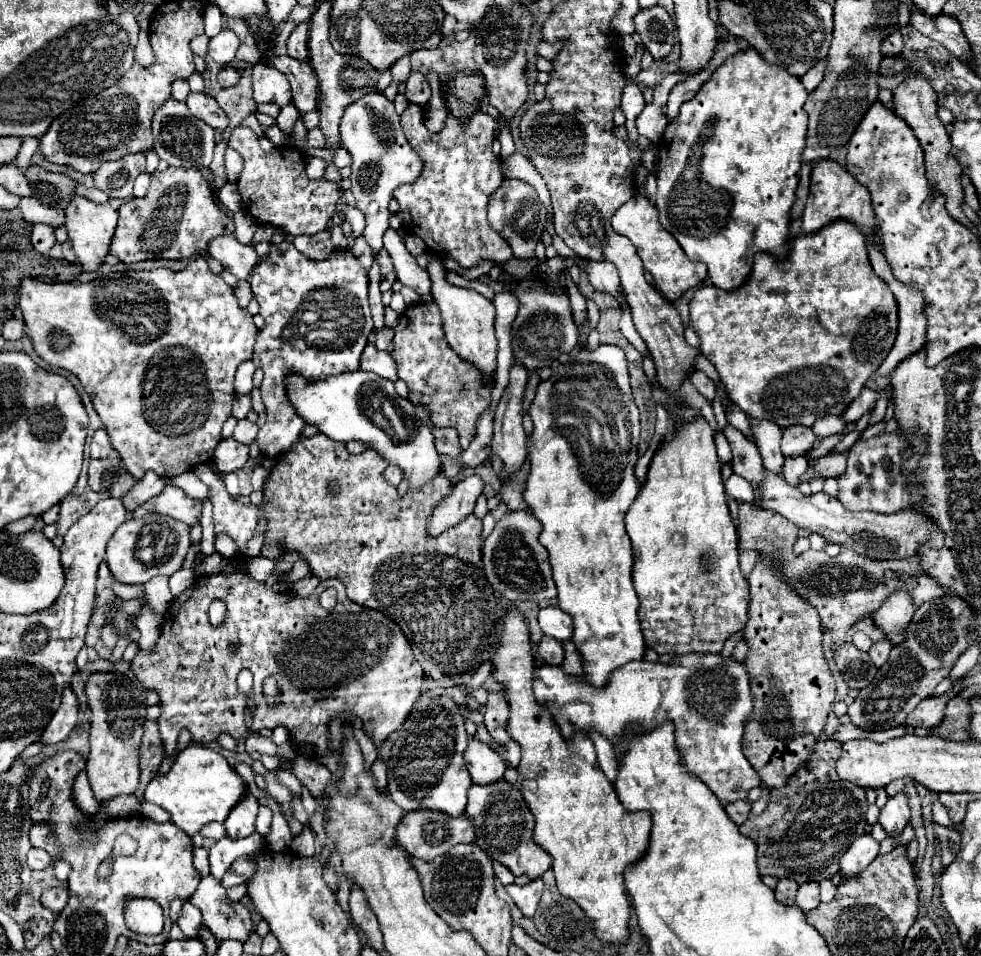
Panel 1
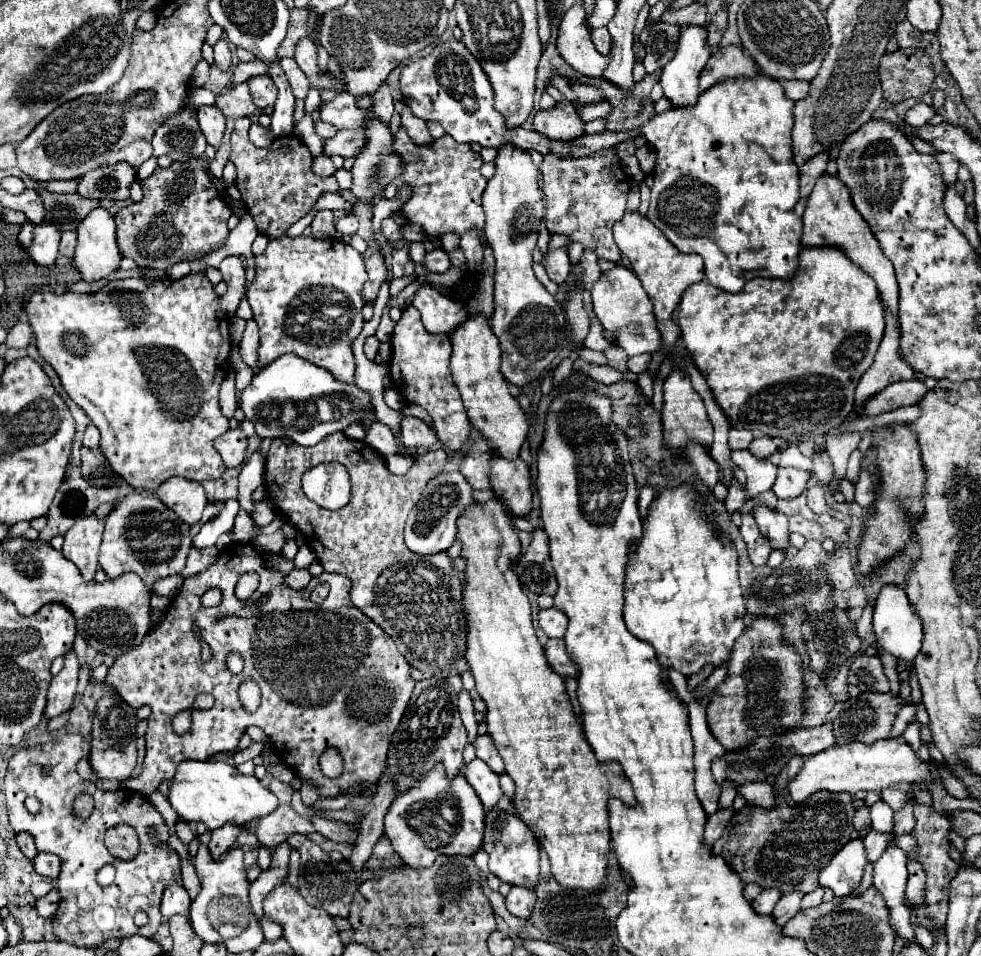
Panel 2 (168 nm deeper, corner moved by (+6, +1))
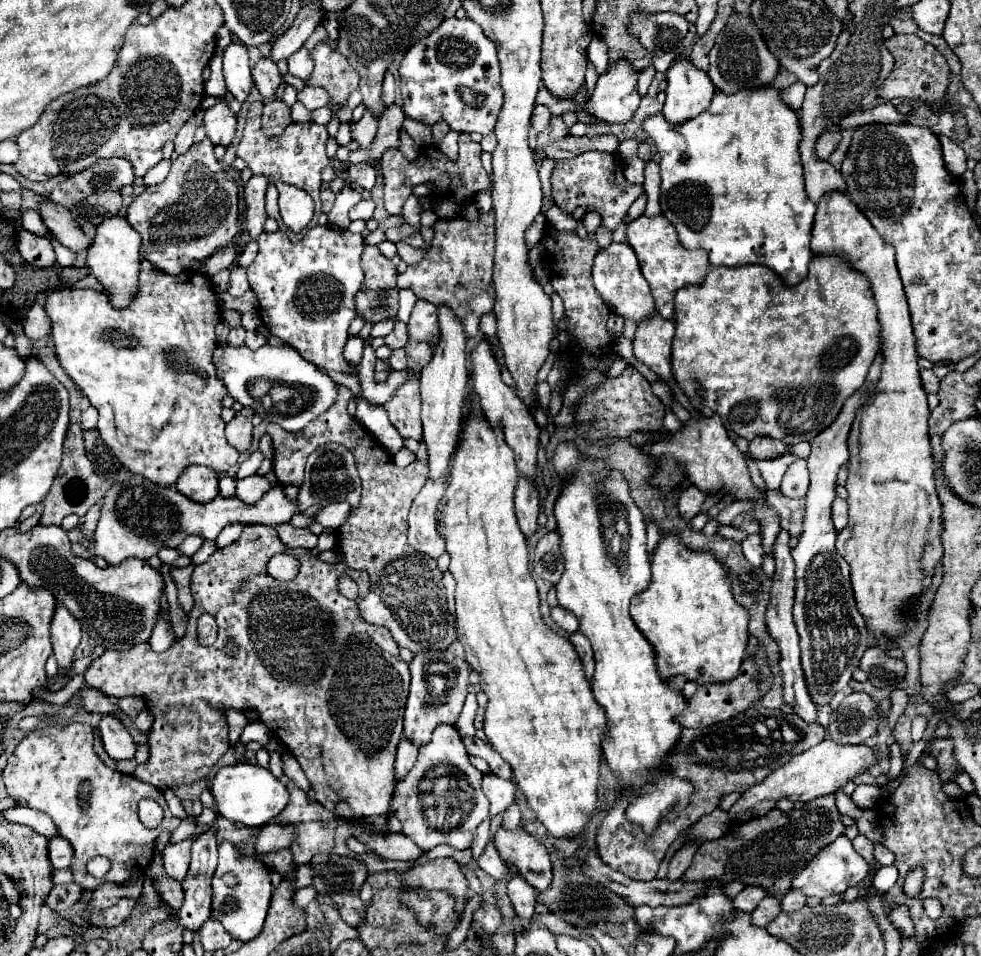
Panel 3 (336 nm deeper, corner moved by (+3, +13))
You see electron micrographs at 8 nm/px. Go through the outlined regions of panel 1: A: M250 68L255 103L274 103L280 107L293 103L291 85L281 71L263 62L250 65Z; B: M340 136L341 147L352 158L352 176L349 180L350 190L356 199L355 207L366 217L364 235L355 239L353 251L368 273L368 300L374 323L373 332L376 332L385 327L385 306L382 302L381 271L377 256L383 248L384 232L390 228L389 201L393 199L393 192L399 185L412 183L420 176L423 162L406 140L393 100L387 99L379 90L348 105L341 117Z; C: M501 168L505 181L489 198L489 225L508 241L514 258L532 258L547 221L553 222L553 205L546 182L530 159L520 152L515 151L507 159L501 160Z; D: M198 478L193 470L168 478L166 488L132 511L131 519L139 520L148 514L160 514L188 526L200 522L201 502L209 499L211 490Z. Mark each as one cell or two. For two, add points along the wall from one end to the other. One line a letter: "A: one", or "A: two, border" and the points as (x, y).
A: one
B: two, border (363, 235), (365, 242), (373, 252), (373, 260), (367, 271)
C: two, border (505, 178), (520, 179), (527, 182), (535, 190), (538, 200), (544, 207), (547, 220)
D: two, border (168, 483), (181, 488), (190, 497), (200, 502)

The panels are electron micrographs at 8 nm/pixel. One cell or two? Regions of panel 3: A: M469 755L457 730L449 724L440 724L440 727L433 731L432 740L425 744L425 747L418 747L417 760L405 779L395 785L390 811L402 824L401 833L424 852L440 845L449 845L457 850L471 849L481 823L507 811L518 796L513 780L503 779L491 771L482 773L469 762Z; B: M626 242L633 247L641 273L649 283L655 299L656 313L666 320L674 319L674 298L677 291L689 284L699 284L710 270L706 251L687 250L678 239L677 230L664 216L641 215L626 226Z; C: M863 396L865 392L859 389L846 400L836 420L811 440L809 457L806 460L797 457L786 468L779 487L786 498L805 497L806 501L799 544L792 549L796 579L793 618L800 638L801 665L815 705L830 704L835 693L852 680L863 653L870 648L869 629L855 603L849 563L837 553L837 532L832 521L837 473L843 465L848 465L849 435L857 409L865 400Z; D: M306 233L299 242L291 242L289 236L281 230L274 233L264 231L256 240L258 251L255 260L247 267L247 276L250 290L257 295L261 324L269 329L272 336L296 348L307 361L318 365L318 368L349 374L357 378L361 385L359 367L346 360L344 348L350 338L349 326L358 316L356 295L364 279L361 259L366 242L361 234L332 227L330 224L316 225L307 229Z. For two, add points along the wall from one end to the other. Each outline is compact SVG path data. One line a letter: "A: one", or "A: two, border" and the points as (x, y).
A: two, border (483, 773), (480, 789), (489, 803), (489, 817)
B: one
C: two, border (806, 459), (809, 483), (805, 497)
D: one

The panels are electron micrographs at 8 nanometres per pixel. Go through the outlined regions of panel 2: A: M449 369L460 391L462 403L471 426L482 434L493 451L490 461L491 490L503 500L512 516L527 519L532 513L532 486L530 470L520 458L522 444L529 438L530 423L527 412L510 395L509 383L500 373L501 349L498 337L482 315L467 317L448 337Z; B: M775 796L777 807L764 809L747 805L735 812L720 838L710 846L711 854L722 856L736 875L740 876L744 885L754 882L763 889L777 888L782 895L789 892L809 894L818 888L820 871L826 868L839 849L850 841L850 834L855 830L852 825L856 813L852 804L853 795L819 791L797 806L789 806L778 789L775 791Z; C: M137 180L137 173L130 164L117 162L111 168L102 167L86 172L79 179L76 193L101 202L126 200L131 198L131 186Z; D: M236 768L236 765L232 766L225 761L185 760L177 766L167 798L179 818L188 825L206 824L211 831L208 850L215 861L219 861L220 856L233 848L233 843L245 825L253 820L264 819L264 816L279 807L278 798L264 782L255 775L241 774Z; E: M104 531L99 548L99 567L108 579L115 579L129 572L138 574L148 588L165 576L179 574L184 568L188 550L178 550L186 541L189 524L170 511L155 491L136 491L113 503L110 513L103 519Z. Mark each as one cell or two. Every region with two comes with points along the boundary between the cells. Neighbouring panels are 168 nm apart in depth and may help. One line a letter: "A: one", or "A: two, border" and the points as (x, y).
A: two, border (493, 453), (504, 458), (514, 459), (518, 457)
B: one
C: one
D: two, border (242, 827), (229, 822), (211, 831)
E: one

